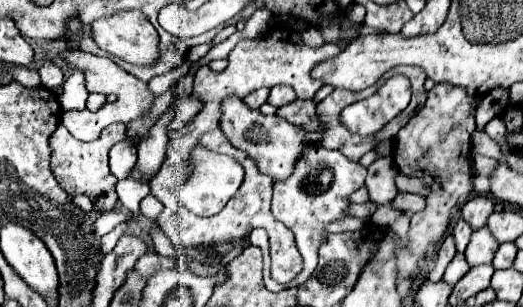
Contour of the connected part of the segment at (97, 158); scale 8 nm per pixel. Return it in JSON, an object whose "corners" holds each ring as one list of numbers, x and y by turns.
{"corners":[[112,123,108,125,100,137,92,143,80,143,76,141,64,125,58,125,56,131,50,135,50,169,56,177,56,181,62,185,62,189,66,193,70,193,70,197,76,197,76,195,86,195,90,197,90,201,94,203,94,209,96,211,112,211,116,201,118,201,118,195,114,191,114,185,116,185,116,177,112,175,110,167,108,167,108,151,112,145,120,143,128,139,128,127,126,123]]}

